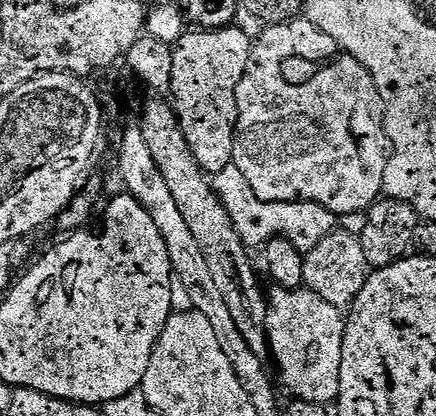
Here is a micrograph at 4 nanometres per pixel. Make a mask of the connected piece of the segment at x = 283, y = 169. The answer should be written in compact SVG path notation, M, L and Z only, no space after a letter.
M296 18L285 24L272 24L262 30L264 32L260 34L259 40L257 36L252 43L247 68L236 90L233 107L238 112L238 120L235 123L235 144L231 154L233 165L245 176L259 199L273 203L306 202L318 206L332 204L343 216L349 215L350 212L366 213L368 208L380 199L383 192L383 175L387 173L389 155L389 148L385 143L385 128L381 123L380 113L377 111L377 105L380 103L379 92L375 88L369 70L365 70L365 66L357 62L357 58L343 51L332 36L322 32L316 24L312 24L306 18Z

